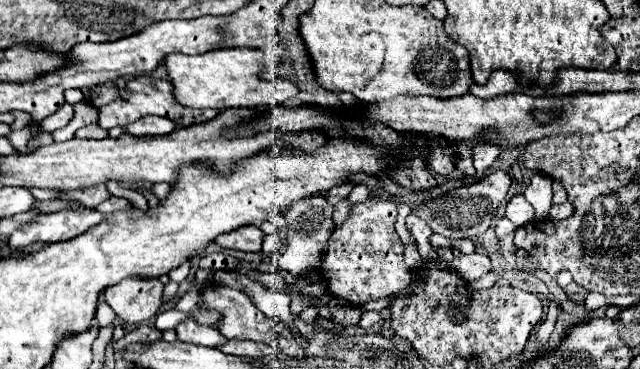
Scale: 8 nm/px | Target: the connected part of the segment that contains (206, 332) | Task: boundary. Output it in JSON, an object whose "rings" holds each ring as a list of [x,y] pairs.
{"rings":[[[186,319],[184,323],[180,323],[180,327],[176,327],[178,339],[180,341],[188,341],[194,345],[204,345],[204,347],[220,347],[226,343],[224,335],[212,327],[204,327],[198,325],[194,319]]]}

